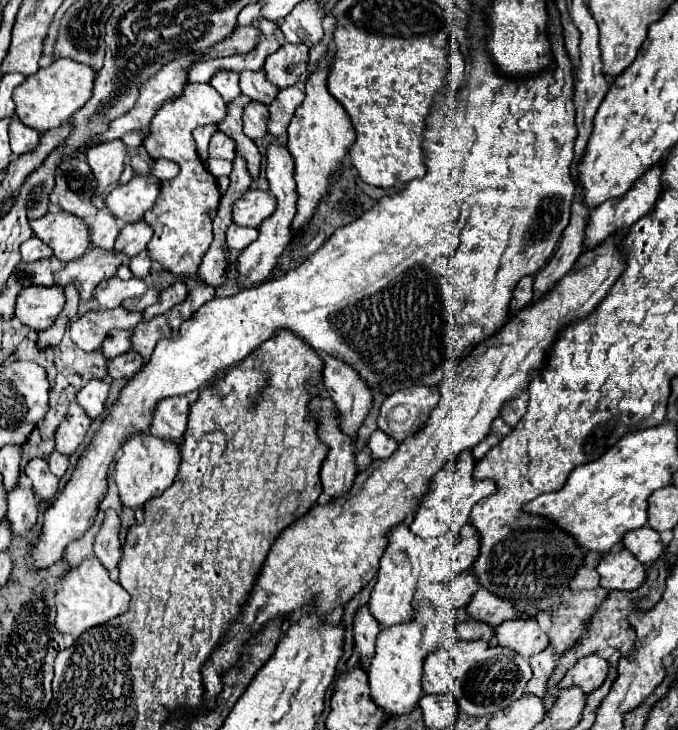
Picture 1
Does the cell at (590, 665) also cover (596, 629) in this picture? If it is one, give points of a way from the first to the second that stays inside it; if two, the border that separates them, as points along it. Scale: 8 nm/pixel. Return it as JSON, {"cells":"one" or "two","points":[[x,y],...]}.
{"cells":"two","points":[[560,689],[559,682],[561,682],[567,670],[572,668],[576,661],[591,654],[605,654]]}

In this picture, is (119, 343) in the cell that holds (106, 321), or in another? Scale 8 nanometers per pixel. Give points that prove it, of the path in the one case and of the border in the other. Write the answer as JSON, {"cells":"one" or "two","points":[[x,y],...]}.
{"cells":"two","points":[[101,349],[102,343],[107,339],[107,336],[112,331],[127,331],[132,333]]}

